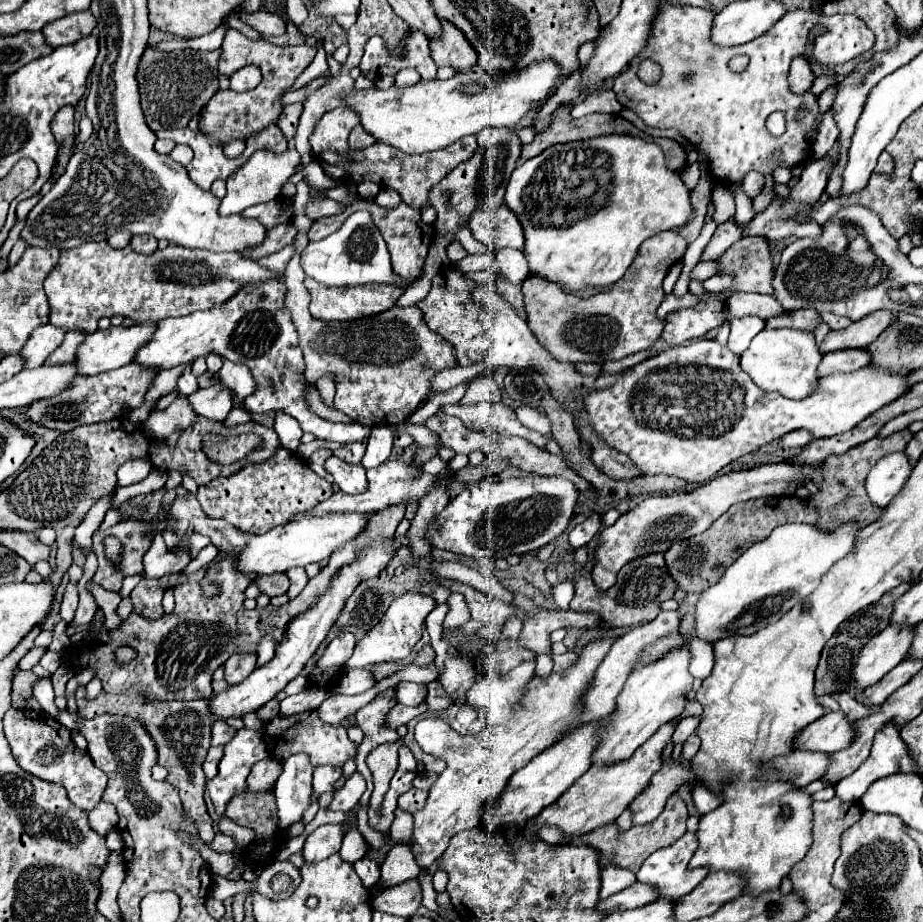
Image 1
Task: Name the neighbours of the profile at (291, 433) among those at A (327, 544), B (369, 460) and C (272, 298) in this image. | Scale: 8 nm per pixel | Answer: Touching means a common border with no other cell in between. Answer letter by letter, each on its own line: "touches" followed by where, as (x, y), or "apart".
A: apart
B: apart
C: touches (292, 416)

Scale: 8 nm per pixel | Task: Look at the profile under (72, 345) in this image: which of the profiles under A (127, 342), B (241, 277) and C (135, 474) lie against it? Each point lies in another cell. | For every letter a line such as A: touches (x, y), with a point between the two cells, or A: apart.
A: touches (79, 346)
B: touches (78, 329)
C: apart

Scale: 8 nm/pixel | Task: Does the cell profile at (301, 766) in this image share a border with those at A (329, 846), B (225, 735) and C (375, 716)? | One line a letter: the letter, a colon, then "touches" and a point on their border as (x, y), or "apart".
A: apart
B: apart
C: apart

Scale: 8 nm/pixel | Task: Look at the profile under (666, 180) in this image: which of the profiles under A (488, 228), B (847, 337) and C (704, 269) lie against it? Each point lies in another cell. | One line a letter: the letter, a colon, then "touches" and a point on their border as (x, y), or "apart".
A: touches (518, 222)
B: apart
C: apart

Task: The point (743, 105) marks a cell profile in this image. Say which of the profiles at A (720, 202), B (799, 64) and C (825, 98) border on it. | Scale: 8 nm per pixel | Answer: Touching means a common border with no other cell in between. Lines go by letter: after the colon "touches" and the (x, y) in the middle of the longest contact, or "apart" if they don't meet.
A: touches (725, 187)
B: touches (788, 76)
C: touches (818, 104)

